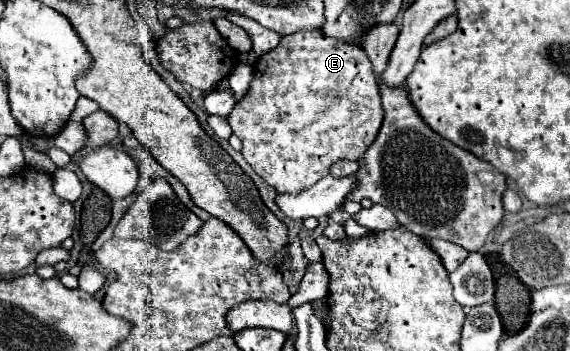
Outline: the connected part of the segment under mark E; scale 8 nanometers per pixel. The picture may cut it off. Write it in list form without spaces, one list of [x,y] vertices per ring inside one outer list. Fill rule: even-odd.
[[[302,30],[302,32],[294,32],[290,36],[284,36],[280,46],[272,52],[268,52],[266,56],[262,56],[256,66],[254,66],[254,80],[252,80],[252,86],[250,86],[250,92],[248,96],[238,102],[232,112],[226,116],[232,132],[242,140],[244,148],[242,148],[242,156],[246,158],[246,162],[254,168],[254,172],[264,180],[268,182],[276,192],[294,192],[294,190],[304,190],[306,186],[312,186],[314,182],[318,182],[320,178],[328,176],[328,170],[330,166],[336,162],[336,160],[358,160],[362,158],[362,154],[368,150],[368,146],[374,142],[374,138],[378,136],[378,130],[382,126],[382,118],[384,118],[384,110],[382,110],[382,104],[380,104],[380,88],[374,80],[374,74],[372,74],[372,66],[370,66],[370,60],[364,52],[362,46],[350,46],[346,42],[338,42],[334,38],[326,38],[324,34],[312,30]]]

